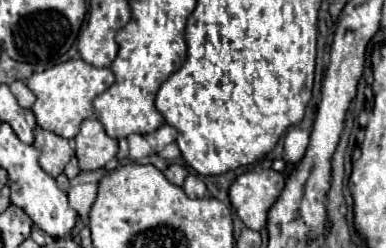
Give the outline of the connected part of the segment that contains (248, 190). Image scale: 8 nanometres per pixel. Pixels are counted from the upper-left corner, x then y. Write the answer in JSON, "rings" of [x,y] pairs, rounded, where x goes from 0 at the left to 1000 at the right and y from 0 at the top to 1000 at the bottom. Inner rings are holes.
{"rings":[[[661,677],[624,702],[593,758],[614,871],[650,927],[676,927],[692,855],[738,758],[738,710],[707,681]]]}

